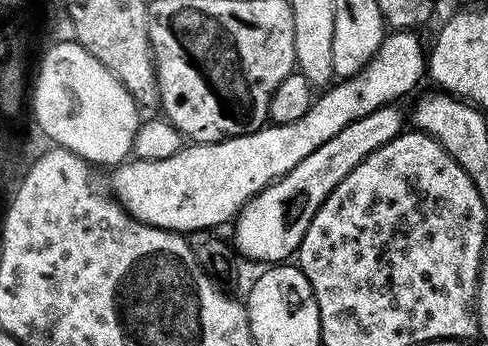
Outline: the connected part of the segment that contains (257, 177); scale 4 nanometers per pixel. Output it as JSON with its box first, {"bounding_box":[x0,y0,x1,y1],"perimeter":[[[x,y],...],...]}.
{"bounding_box":[111,30,427,234],"perimeter":[[[394,30],[387,33],[374,58],[358,75],[341,79],[327,90],[321,91],[313,99],[306,114],[302,114],[302,118],[294,122],[269,122],[256,132],[222,142],[189,143],[187,146],[181,146],[178,154],[170,154],[170,158],[162,162],[133,159],[131,162],[115,165],[111,169],[112,195],[134,219],[155,228],[167,228],[169,232],[181,234],[200,232],[203,228],[216,229],[219,223],[226,223],[239,216],[241,208],[262,189],[294,170],[294,166],[298,166],[298,162],[302,162],[306,154],[318,150],[318,146],[326,146],[326,142],[330,142],[330,138],[334,138],[334,134],[341,132],[348,124],[353,124],[355,120],[376,109],[391,105],[396,99],[412,91],[420,78],[423,79],[427,67],[425,47],[422,48],[416,35],[418,34],[412,30]]]}

